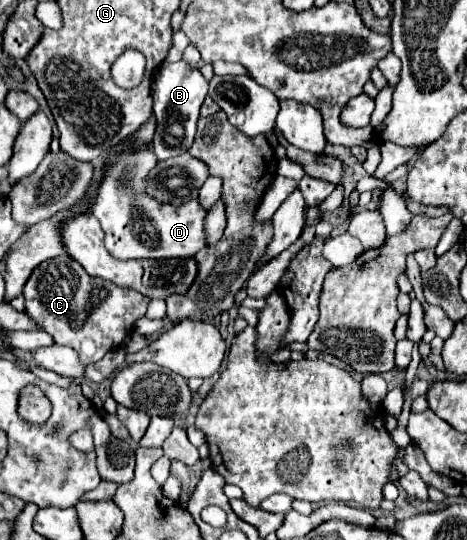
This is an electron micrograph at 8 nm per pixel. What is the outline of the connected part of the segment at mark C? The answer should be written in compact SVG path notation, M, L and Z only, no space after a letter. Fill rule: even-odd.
M66 254L40 262L30 274L22 294L26 314L38 322L38 328L48 332L56 344L74 348L82 364L98 362L106 352L120 348L150 302L150 298L130 288L120 288L102 278L88 276L86 270Z

